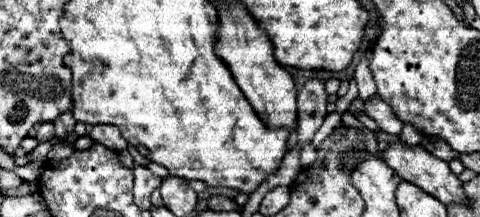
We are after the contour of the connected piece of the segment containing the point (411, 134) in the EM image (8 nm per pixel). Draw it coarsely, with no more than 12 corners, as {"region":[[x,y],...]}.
{"region":[[404,124],[400,138],[406,144],[420,144],[422,134]]}

